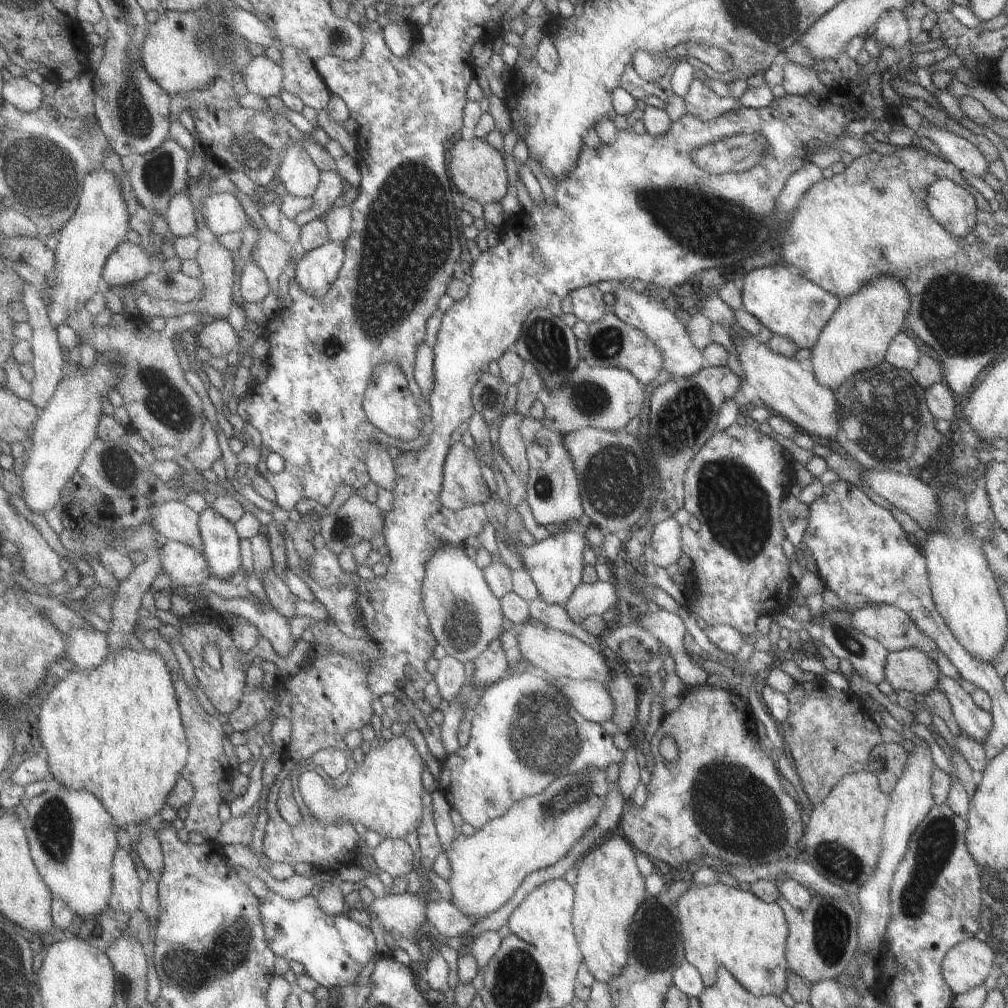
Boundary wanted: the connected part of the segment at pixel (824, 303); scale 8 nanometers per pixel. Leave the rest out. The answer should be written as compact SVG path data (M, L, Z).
M782 264L754 269L743 279L740 285L742 310L757 318L772 334L792 340L798 349L811 349L816 344L824 325L842 301L819 284Z

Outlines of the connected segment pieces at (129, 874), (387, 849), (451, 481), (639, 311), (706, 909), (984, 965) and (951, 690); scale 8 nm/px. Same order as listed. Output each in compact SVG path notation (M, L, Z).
M121 849L117 852L114 861L115 887L111 908L121 913L133 915L141 910L143 905L144 880L138 874L136 862L128 850Z
M383 839L375 850L369 853L377 870L389 872L392 877L407 878L414 872L414 848L406 839Z
M456 441L445 466L445 490L441 499L455 511L467 506L490 502L490 489L480 471L475 448L468 448L463 441Z
M620 282L620 288L613 293L615 296L614 314L626 324L640 329L650 340L655 342L663 356L662 369L667 370L674 378L692 376L703 367L703 356L692 344L689 334L679 318L669 309L666 304L660 304L656 299L644 293L639 293L631 289L632 282Z
M724 883L690 886L675 904L679 914L679 929L683 938L685 960L701 974L705 986L712 986L719 967L725 968L754 996L776 995L787 991L789 966L785 957L789 926L785 912L778 903L760 900L751 890L744 891Z
M974 937L962 941L944 955L942 978L954 996L968 992L970 988L984 983L998 955L990 942L981 942Z
M944 674L941 675L936 689L942 691L950 701L953 715L962 734L984 744L993 727L990 712L976 706L972 695L964 691L957 680Z

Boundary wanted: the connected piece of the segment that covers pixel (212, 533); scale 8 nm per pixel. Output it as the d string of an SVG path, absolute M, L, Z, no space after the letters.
M209 506L201 513L201 533L214 576L227 581L243 568L243 538L234 521Z

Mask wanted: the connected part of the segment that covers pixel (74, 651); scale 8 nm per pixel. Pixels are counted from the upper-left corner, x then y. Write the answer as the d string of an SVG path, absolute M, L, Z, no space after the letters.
M73 628L63 635L71 644L68 659L81 669L100 668L111 653L109 633Z

